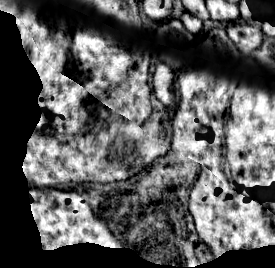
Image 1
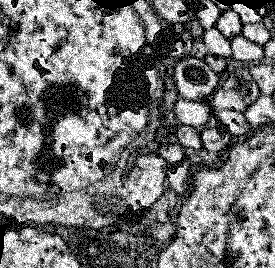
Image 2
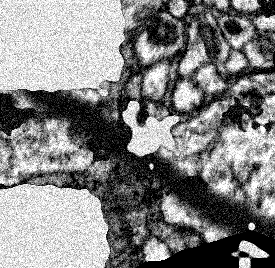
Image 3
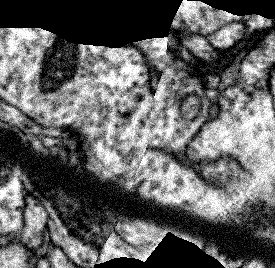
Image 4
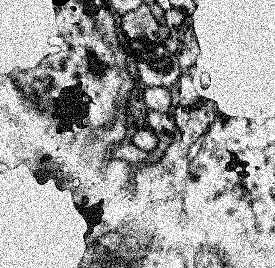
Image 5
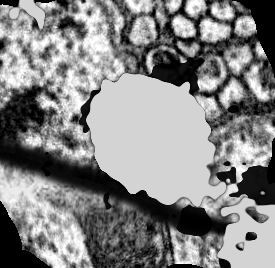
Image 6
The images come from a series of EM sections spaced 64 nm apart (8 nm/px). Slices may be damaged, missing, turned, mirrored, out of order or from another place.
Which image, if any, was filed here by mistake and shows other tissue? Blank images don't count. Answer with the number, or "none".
4

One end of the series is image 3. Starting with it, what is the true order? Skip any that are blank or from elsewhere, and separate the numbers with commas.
3, 5, 1, 2, 6

